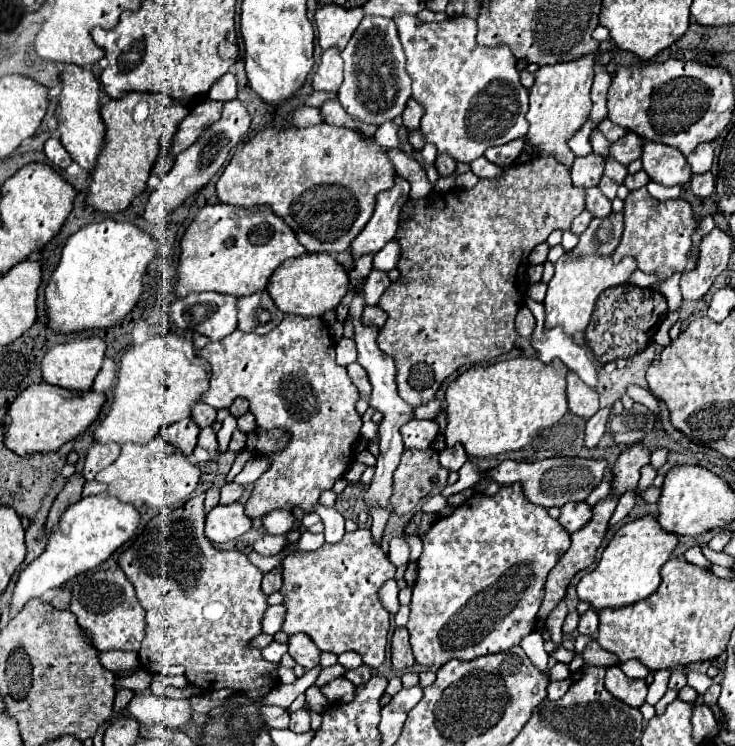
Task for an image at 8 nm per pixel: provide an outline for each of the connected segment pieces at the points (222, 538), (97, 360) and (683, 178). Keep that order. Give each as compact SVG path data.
M219 504L207 514L205 534L211 542L229 542L245 534L251 526L253 524L245 516L241 504L229 504L229 506Z
M75 336L69 342L57 344L45 354L45 358L41 362L43 378L45 378L45 382L61 386L61 388L89 390L93 386L93 380L95 380L97 372L101 370L101 364L103 364L103 358L105 358L105 350L107 350L107 342L105 342L105 338L99 338L99 336L85 336L85 338Z
M641 138L641 162L643 170L649 174L651 180L663 186L687 184L691 178L691 170L685 162L685 156L679 150L673 150L665 144L657 144L651 140Z

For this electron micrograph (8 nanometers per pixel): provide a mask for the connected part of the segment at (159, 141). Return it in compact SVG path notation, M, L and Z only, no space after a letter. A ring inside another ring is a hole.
M125 92L121 98L109 100L101 108L101 118L107 126L105 150L99 158L97 170L93 170L91 174L91 188L87 202L99 212L125 210L131 204L131 200L143 192L147 178L163 152L163 146L171 144L177 126L187 114L189 110L179 100L173 100L159 92ZM141 98L149 102L149 118L143 124L135 126L133 108Z

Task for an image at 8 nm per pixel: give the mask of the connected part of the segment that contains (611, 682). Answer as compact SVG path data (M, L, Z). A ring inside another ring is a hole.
M611 666L607 668L607 676L605 676L605 688L619 700L623 700L629 706L639 708L641 704L645 704L647 698L647 682L645 680L633 680L627 678L619 666Z

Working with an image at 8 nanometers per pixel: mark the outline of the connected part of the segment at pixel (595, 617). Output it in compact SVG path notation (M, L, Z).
M587 610L581 620L579 620L579 626L577 626L577 632L579 634L587 634L587 636L595 636L599 630L599 612L597 610Z

